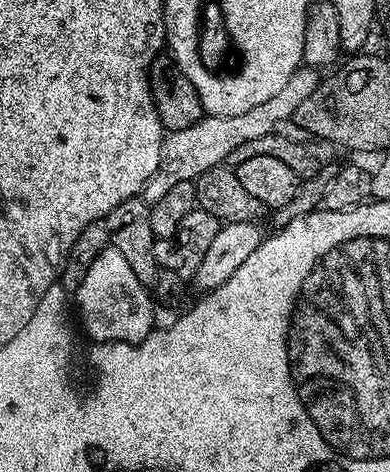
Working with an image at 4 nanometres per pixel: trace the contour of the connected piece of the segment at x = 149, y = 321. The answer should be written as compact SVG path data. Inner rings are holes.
M110 244L93 260L93 264L89 264L85 280L81 280L78 290L74 291L73 302L79 305L79 322L87 333L84 335L92 342L137 343L148 338L156 325L156 307L148 287L137 280L133 268L129 268L129 260Z

